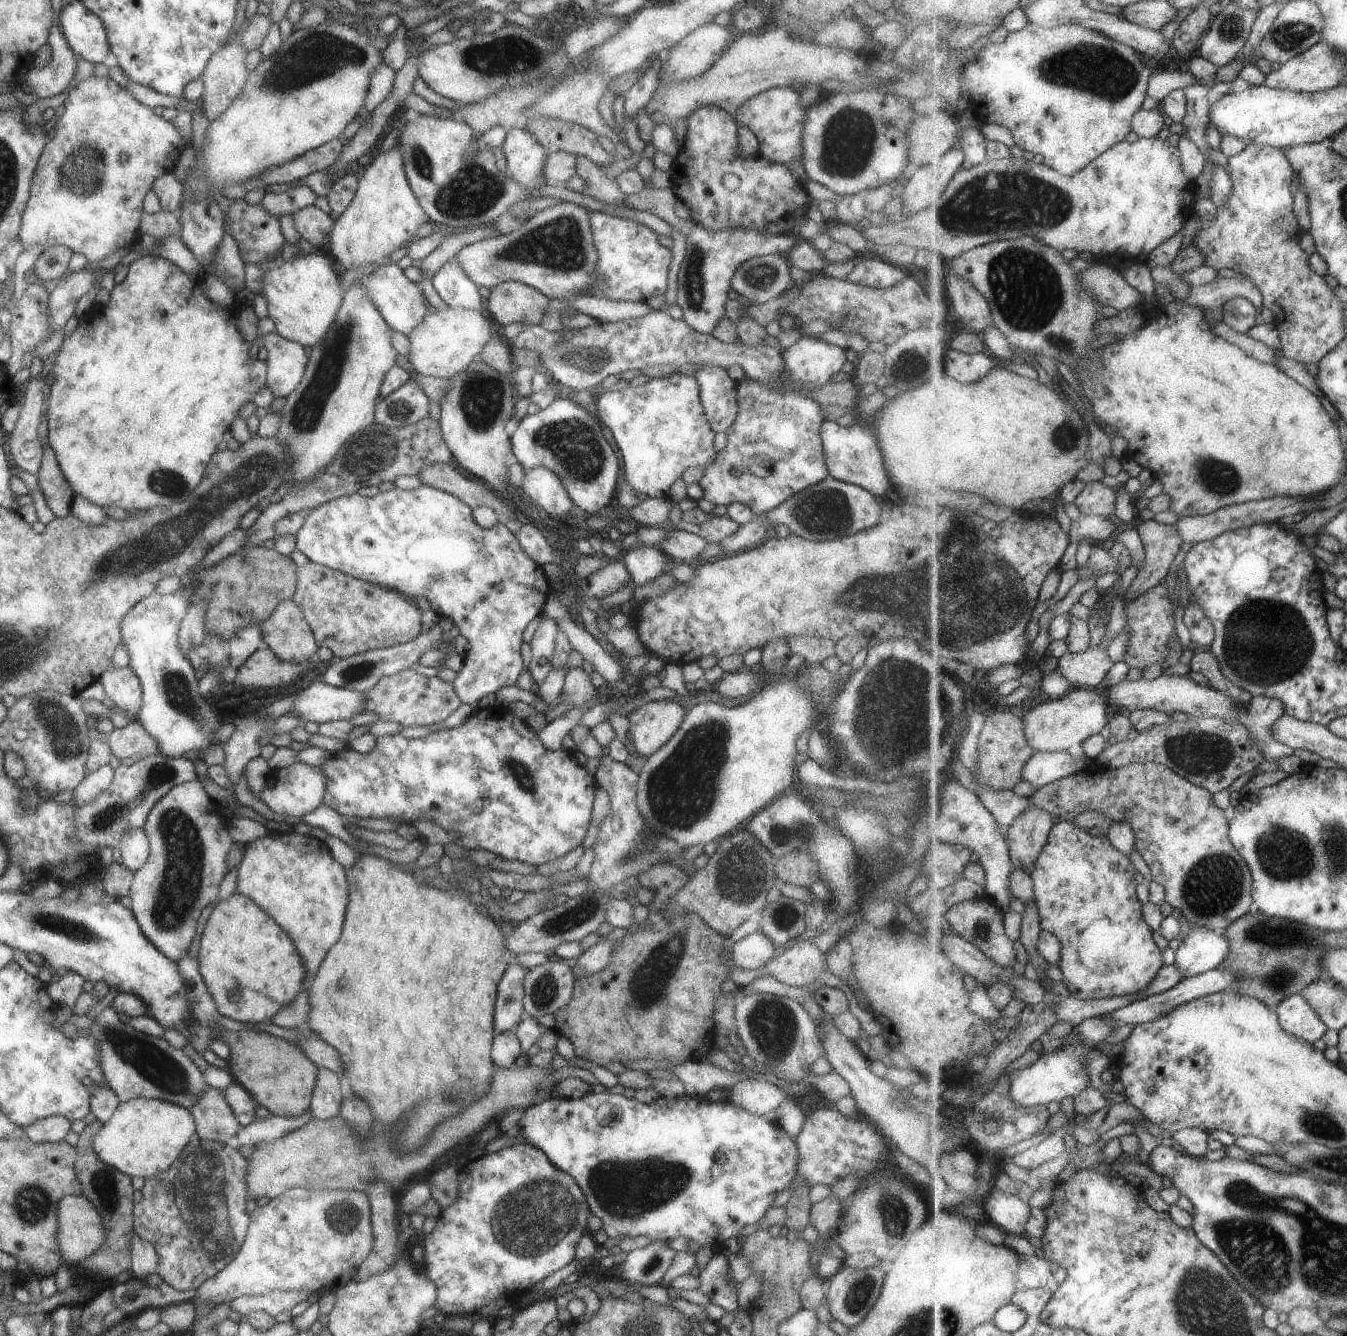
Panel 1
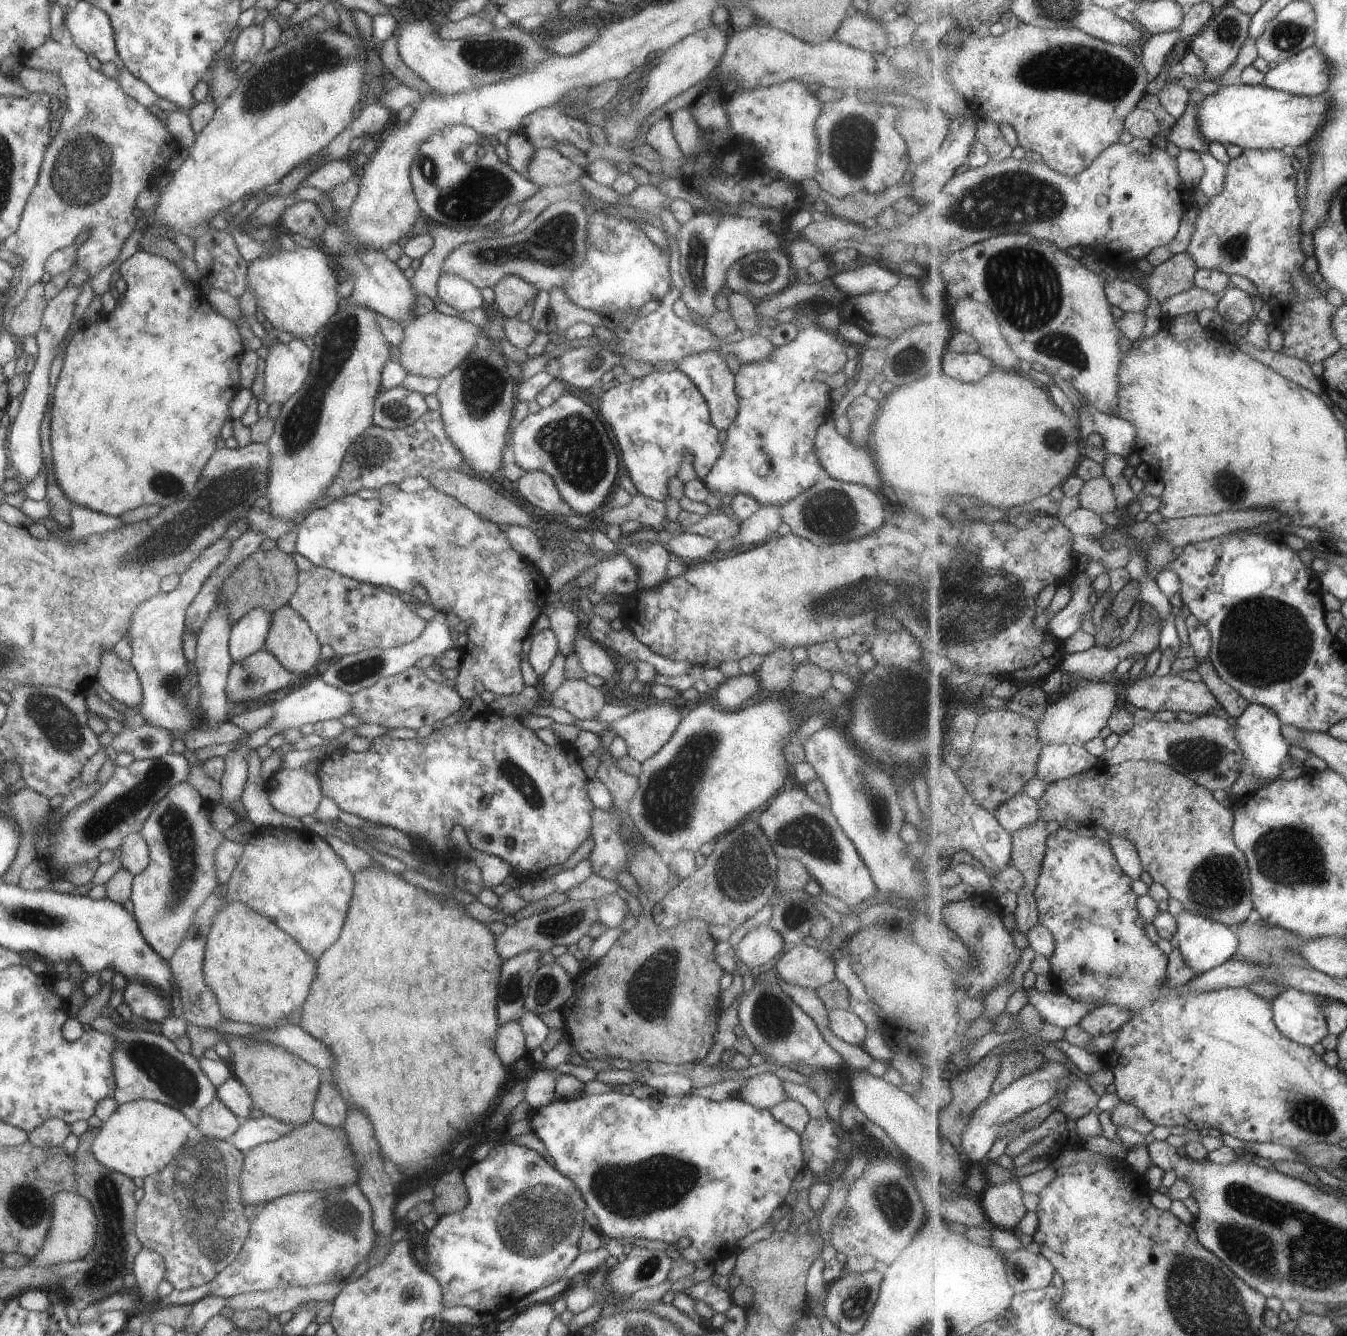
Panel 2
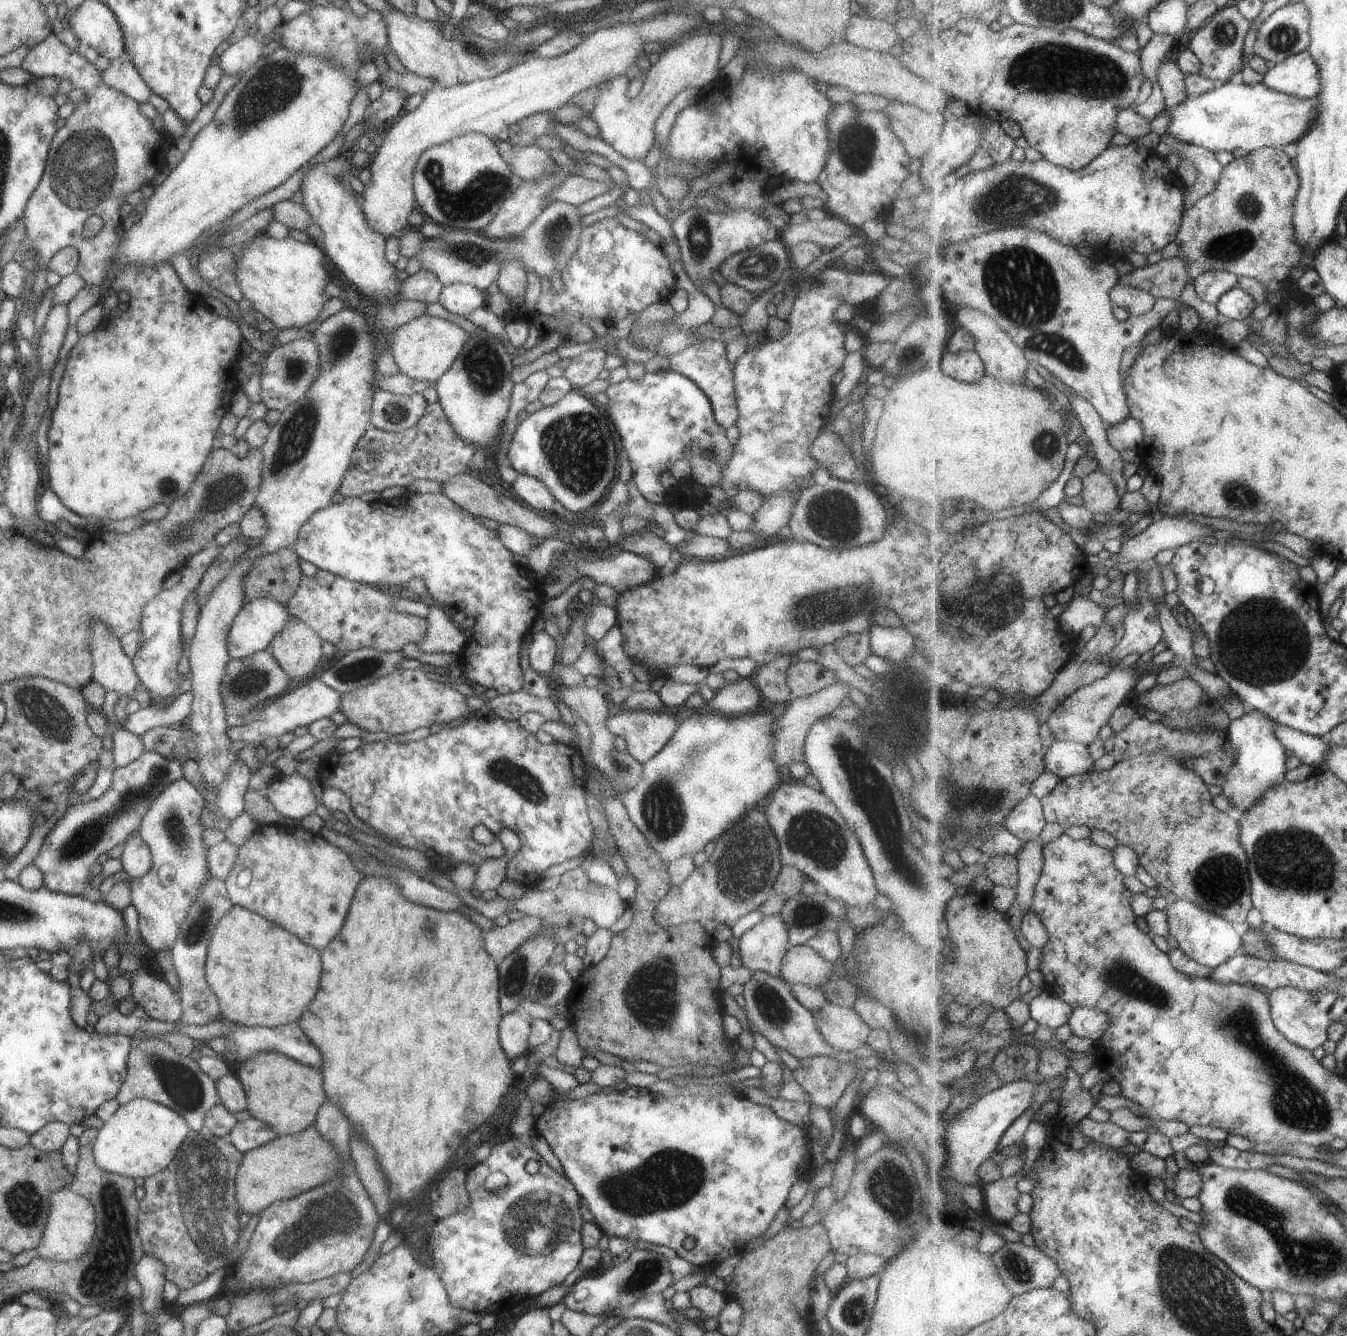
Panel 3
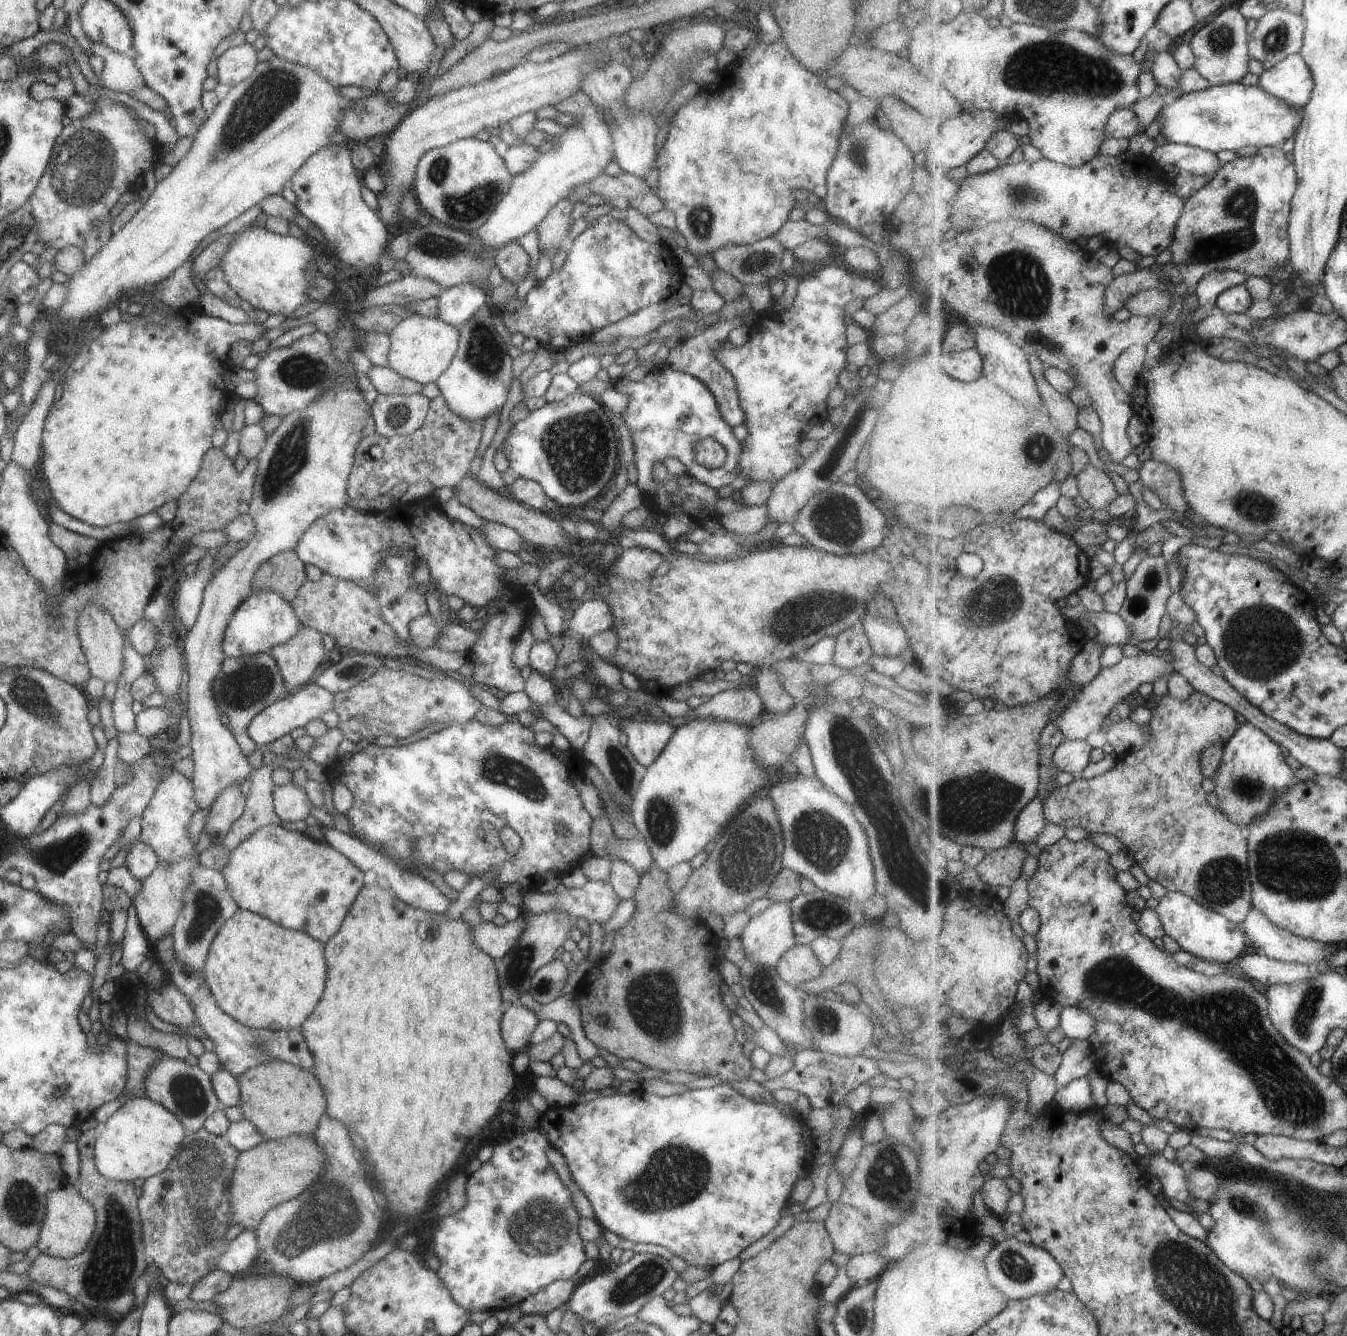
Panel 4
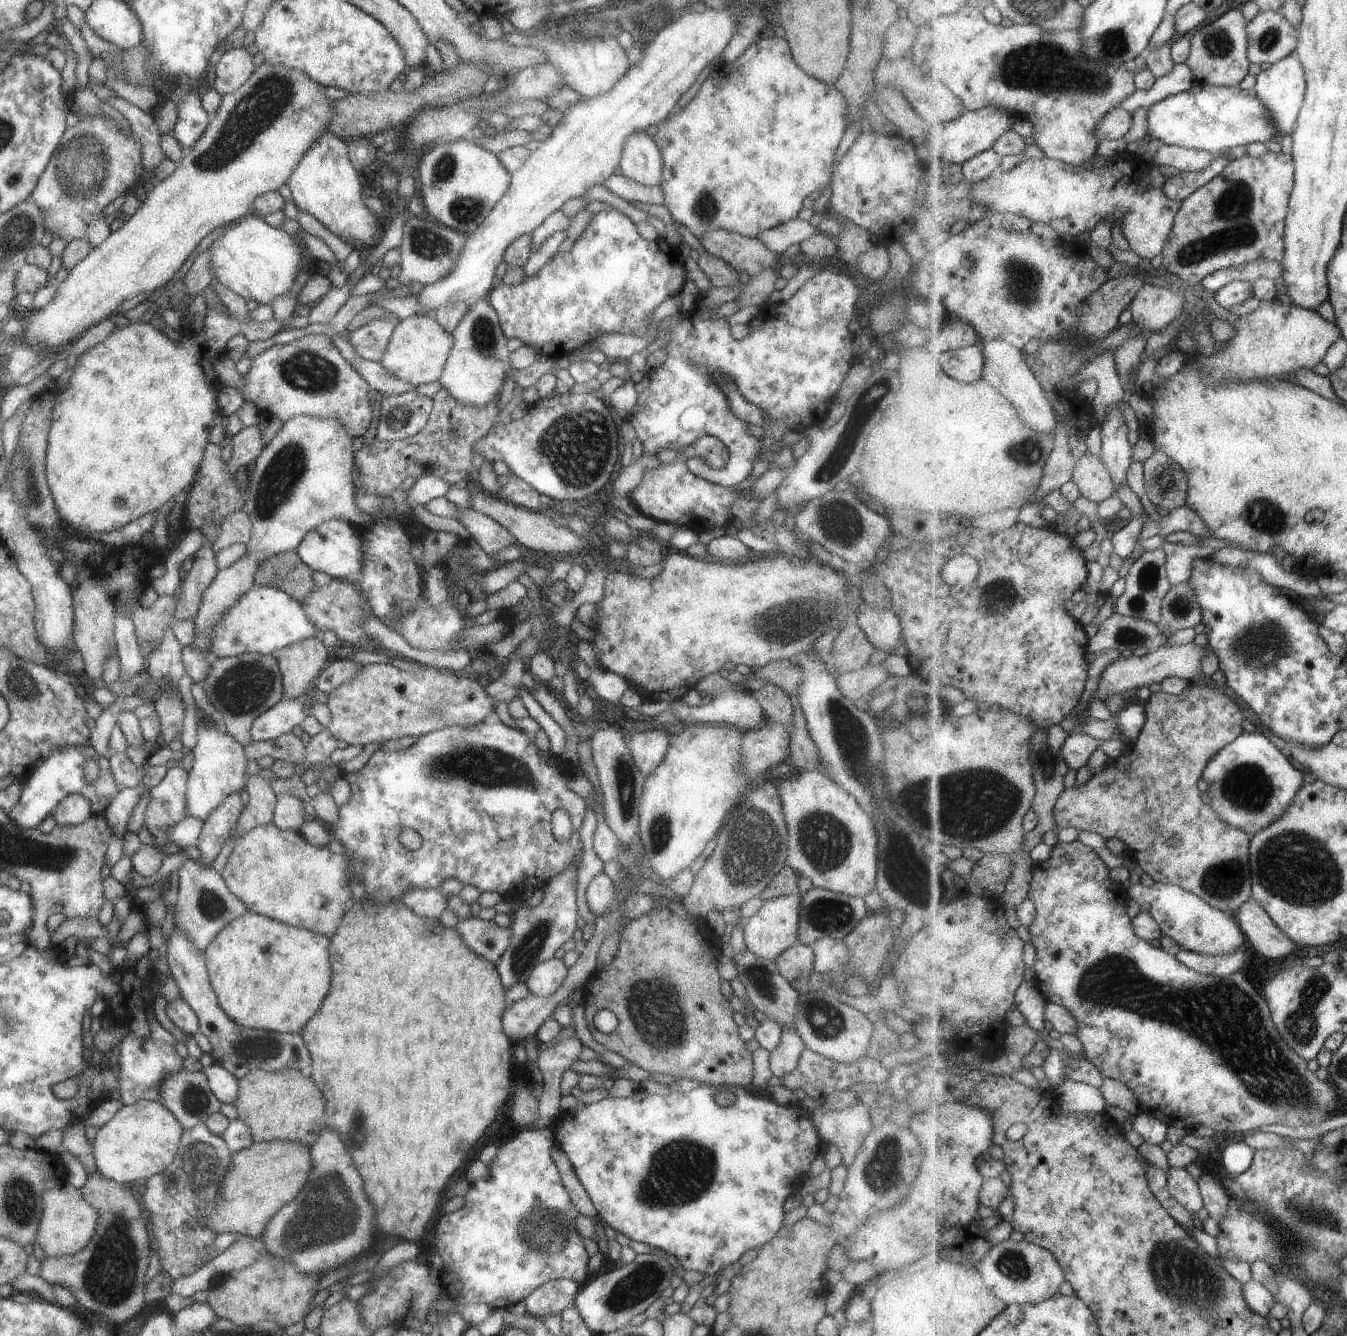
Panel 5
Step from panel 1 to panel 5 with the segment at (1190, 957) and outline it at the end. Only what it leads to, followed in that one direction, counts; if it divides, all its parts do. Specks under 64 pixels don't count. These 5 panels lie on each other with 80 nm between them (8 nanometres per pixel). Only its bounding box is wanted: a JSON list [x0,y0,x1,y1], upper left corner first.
[1128,881,1247,956]

